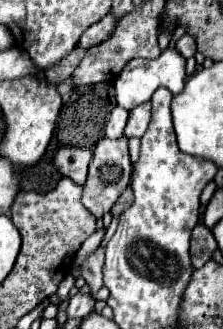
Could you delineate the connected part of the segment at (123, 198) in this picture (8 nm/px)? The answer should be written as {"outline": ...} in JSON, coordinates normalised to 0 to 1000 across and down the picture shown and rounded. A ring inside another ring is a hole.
{"outline":[[[565,574],[547,593],[538,593],[538,605],[520,611],[520,623],[502,629],[502,653],[511,660],[529,660],[538,647],[556,647],[583,623],[592,623],[592,611],[601,611],[601,593],[592,593],[592,574]]]}

